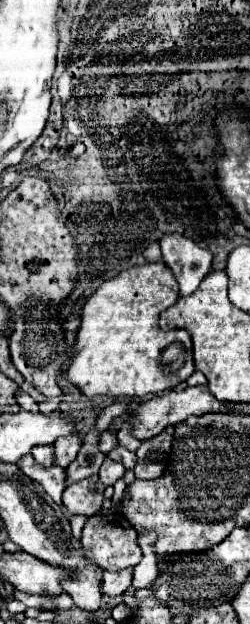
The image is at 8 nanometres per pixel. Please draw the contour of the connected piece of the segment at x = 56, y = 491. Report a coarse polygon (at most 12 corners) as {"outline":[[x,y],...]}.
{"outline":[[32,455],[18,461],[24,475],[34,477],[52,495],[70,521],[73,515],[61,503],[66,469],[44,469]]}

